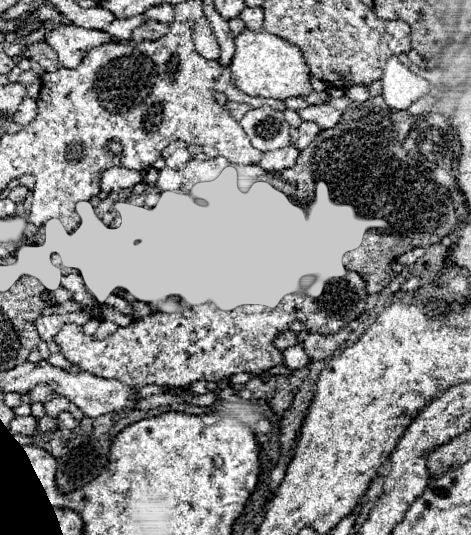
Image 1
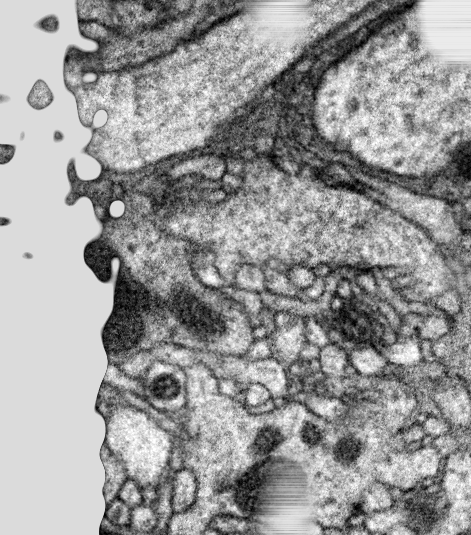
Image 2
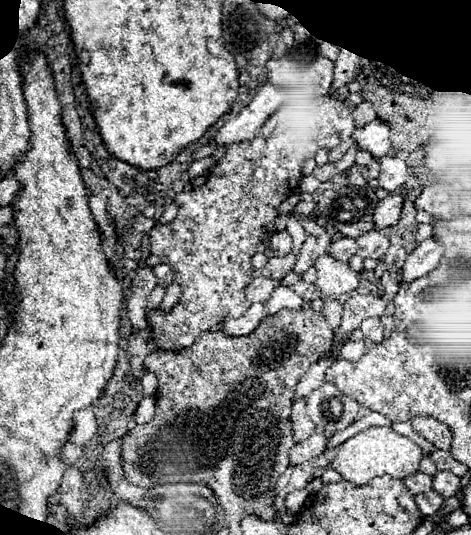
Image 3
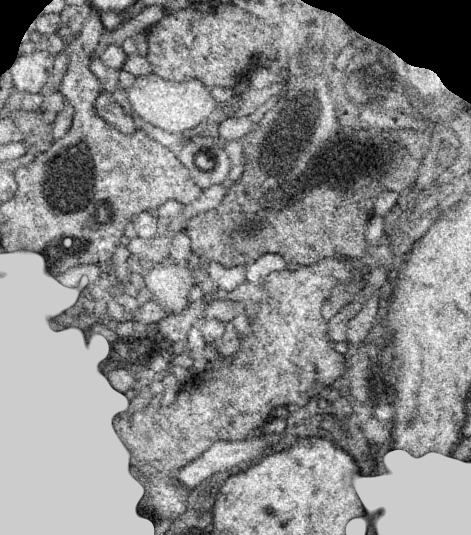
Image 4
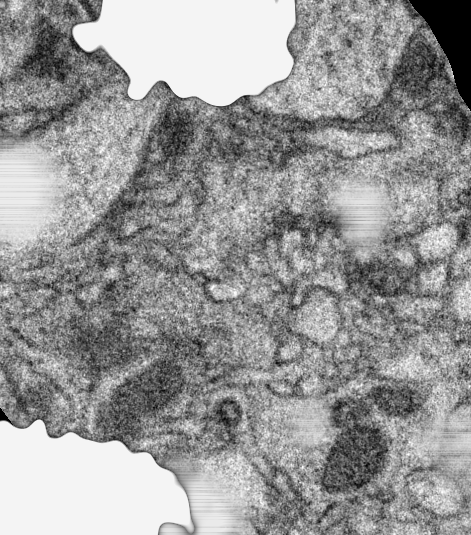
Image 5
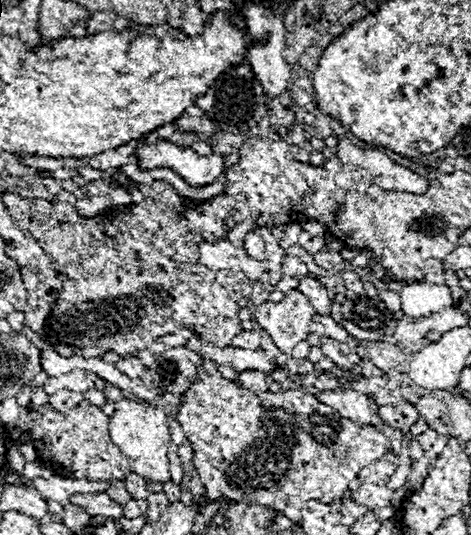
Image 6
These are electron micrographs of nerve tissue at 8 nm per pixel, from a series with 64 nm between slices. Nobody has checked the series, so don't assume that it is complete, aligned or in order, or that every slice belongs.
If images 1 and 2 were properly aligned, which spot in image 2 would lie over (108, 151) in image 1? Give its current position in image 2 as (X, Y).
(318, 432)

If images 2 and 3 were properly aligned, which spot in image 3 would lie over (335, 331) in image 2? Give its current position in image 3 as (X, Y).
(343, 232)

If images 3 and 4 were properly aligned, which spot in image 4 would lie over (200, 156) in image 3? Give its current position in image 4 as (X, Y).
(271, 436)

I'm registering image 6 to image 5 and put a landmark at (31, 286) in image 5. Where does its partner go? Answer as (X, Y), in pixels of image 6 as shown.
(40, 173)

